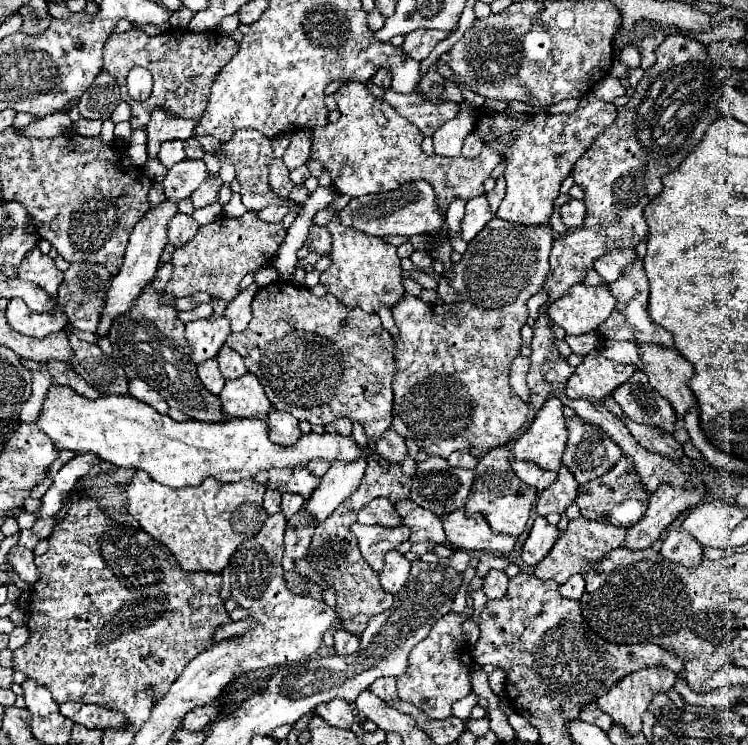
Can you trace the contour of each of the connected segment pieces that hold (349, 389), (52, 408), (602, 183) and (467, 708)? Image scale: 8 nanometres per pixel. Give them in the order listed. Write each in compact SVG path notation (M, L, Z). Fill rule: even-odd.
M273 282L259 288L251 302L251 310L253 318L249 326L239 334L231 334L227 344L241 354L247 370L259 376L259 382L263 384L273 408L285 410L297 420L307 420L309 424L319 426L327 426L331 420L341 416L359 422L365 428L371 458L381 460L375 442L391 424L391 382L395 374L395 358L391 334L383 328L379 316L367 314L361 308L347 308L331 294L315 296L309 288L295 286L293 282Z
M59 384L49 388L35 426L43 430L59 450L77 454L93 452L97 458L115 466L145 470L153 480L171 488L199 486L209 476L219 482L239 482L253 478L261 470L305 466L315 458L333 462L369 456L369 450L359 448L353 438L337 434L303 434L297 444L285 448L269 440L269 428L261 420L231 418L213 424L197 420L175 422L133 396L99 396L91 400Z
M667 36L657 48L657 62L649 68L635 88L635 94L625 106L617 110L617 120L603 134L595 138L595 144L575 162L573 178L585 188L585 206L587 216L581 228L567 230L553 242L551 250L551 274L545 280L545 290L551 300L561 298L573 284L581 282L585 272L593 268L593 260L615 248L635 248L639 240L647 236L647 222L643 218L645 206L661 192L661 178L675 170L689 152L701 142L705 130L725 114L719 112L719 96L723 92L721 76L727 76L729 70L721 64L711 62L707 50L701 42L687 36Z
M469 694L465 700L459 700L459 702L453 704L453 714L455 714L457 718L465 720L465 718L469 718L469 714L471 714L471 710L473 710L473 706L475 706L477 702L479 702L479 696L477 696L477 694Z

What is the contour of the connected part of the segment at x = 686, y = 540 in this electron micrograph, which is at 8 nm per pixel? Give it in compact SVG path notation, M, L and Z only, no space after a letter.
M673 528L661 546L661 554L685 568L695 568L701 560L703 560L703 552L701 546L691 538L691 534L683 532L681 528Z

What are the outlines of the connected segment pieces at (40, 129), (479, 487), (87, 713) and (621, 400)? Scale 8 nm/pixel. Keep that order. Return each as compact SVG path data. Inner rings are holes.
M57 112L57 114L51 114L41 120L31 122L27 128L23 128L23 132L27 132L33 138L53 138L57 134L71 130L71 126L73 126L73 122L71 122L69 114Z
M499 446L499 448L493 448L491 452L487 452L479 460L479 464L475 468L475 480L471 486L471 496L467 498L465 510L469 516L471 514L483 514L493 532L497 532L497 534L503 532L503 534L517 538L527 526L529 512L531 512L531 506L535 504L535 500L537 500L537 488L531 488L529 484L521 482L511 472L509 450Z
M63 702L59 706L61 714L75 724L85 728L117 728L123 726L123 716L115 710L99 708L97 704L77 704L77 702Z
M637 370L631 380L627 380L627 384L615 388L613 398L633 422L659 426L665 432L673 432L675 412L669 400L651 388L647 376L641 370Z

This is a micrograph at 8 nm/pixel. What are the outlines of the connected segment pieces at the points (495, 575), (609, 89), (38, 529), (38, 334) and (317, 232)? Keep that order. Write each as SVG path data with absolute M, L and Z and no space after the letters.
M491 570L485 578L483 578L483 592L487 594L489 600L495 600L495 598L501 598L505 592L507 592L507 574L505 572L499 572L499 570Z
M605 76L605 78L593 88L593 92L595 92L601 100L605 100L605 102L613 102L615 98L619 98L619 96L625 94L625 88L621 86L621 82L619 82L617 78Z
M39 518L39 520L35 522L35 526L31 528L31 532L37 534L39 538L49 536L49 534L53 532L53 518Z
M13 298L5 310L7 322L13 330L27 334L27 336L35 336L35 338L45 338L51 332L63 330L67 324L67 316L65 314L37 314L31 312L27 308L27 304L19 298Z
M311 226L309 230L309 238L305 242L309 246L309 250L313 252L319 252L319 254L329 254L331 250L331 234L327 232L327 228L323 226Z

